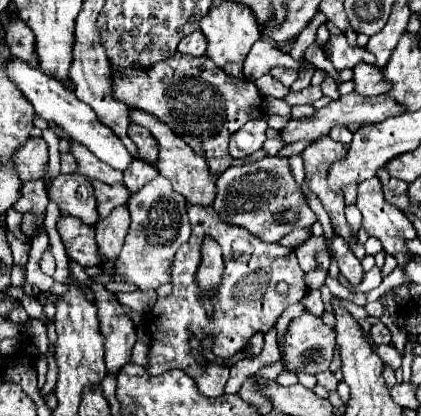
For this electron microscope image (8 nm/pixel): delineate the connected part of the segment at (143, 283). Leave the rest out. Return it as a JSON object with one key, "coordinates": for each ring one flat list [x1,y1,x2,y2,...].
{"coordinates":[[159,175,157,179,153,179,131,195,127,209,131,213,131,225,119,259,115,261,117,273,121,273,127,283,137,285,139,291,155,291,157,287,171,281,175,251,191,237,191,225,187,219,187,199,173,191,171,183,167,183,167,179]]}

